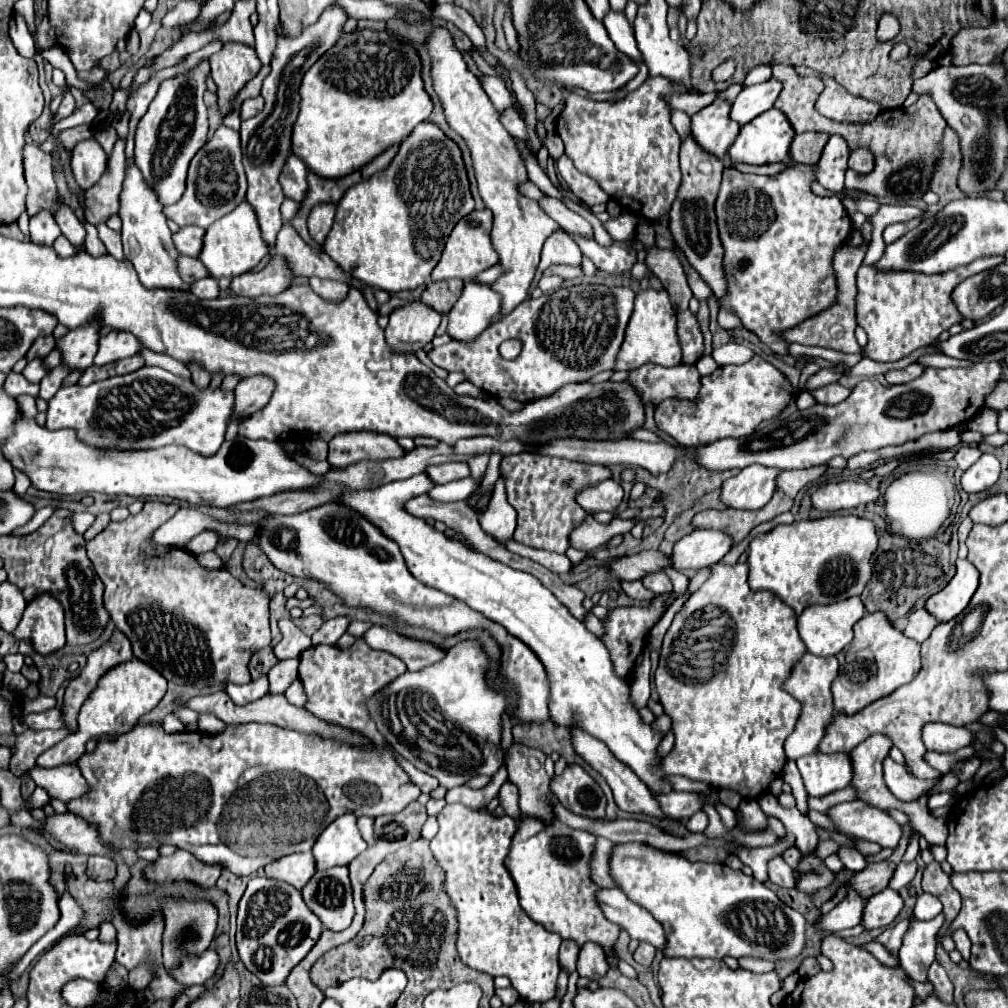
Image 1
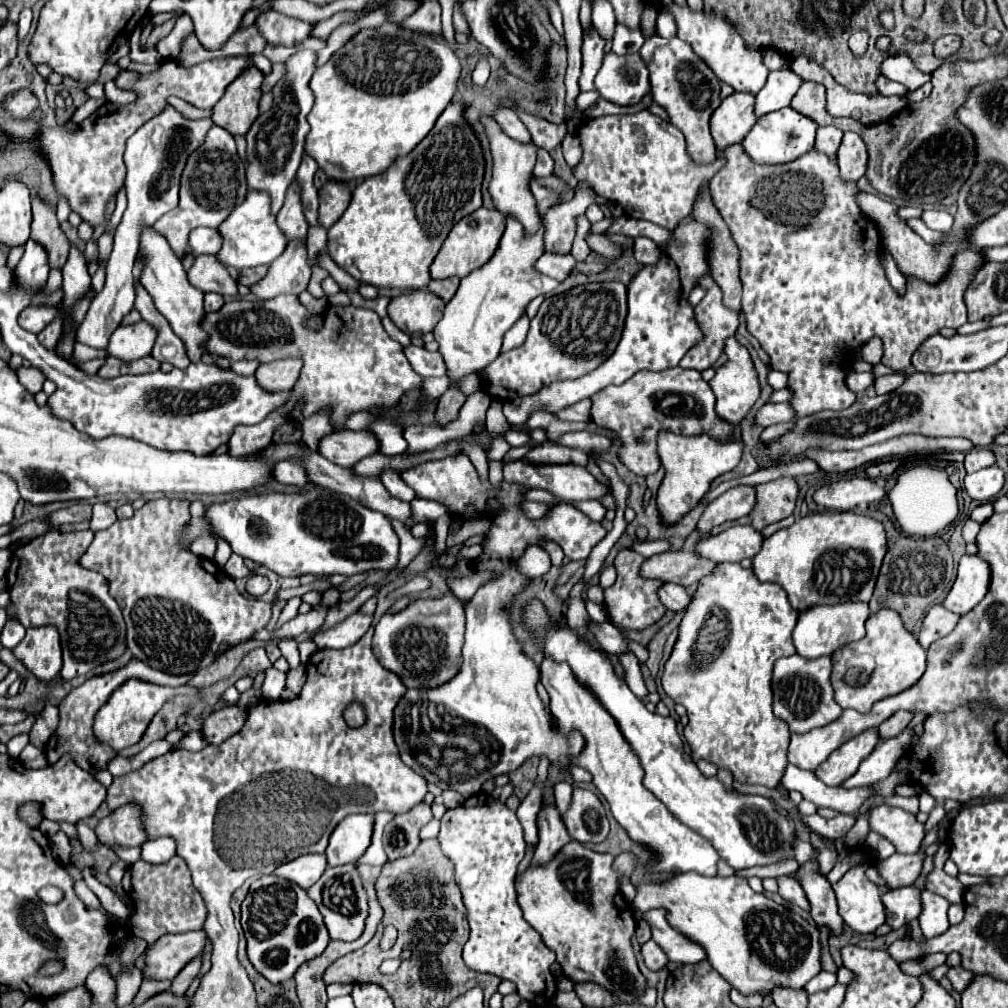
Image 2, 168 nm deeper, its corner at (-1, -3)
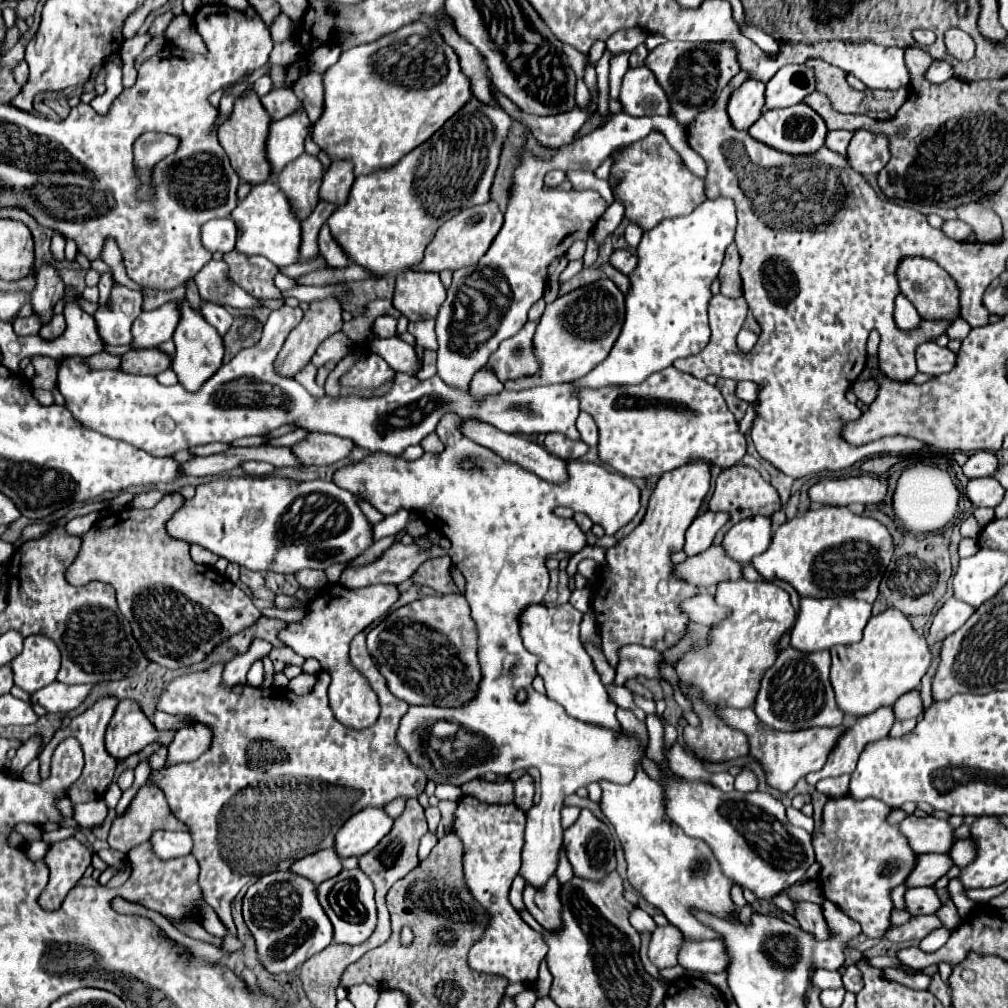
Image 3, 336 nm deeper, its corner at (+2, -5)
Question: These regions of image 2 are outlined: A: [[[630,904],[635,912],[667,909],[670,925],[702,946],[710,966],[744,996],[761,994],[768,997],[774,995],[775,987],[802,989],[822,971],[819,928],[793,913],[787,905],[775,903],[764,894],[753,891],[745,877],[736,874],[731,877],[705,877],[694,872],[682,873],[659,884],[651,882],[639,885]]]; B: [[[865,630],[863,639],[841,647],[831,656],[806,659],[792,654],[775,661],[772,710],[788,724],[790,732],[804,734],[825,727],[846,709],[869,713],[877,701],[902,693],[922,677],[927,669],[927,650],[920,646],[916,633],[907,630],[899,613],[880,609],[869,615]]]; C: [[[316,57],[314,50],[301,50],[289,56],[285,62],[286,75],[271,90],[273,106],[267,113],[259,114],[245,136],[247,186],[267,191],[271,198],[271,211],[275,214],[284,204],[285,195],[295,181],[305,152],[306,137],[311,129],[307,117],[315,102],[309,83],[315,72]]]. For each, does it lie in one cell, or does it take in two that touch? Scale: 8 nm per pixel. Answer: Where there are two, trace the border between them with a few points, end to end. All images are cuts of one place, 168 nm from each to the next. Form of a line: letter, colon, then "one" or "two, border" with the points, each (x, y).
A: one
B: two, border (831, 656), (829, 681), (834, 699), (843, 709)
C: one

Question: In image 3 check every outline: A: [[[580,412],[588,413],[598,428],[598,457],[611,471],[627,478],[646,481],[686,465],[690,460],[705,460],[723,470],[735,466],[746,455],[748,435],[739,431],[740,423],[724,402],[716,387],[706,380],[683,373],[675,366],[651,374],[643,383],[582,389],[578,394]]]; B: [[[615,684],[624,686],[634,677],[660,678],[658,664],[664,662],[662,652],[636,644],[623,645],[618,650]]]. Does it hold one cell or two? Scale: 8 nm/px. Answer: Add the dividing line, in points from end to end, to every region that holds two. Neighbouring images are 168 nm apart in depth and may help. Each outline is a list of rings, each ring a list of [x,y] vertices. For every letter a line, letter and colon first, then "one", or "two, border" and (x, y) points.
A: one
B: one

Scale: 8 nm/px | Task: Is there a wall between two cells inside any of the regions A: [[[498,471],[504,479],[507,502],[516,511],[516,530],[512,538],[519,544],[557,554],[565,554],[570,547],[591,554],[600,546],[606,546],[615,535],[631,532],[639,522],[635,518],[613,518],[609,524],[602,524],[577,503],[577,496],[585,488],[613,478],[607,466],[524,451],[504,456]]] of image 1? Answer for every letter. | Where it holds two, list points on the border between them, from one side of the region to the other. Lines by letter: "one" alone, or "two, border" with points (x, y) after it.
A: two, border (588, 514), (570, 533), (569, 543), (571, 546)

